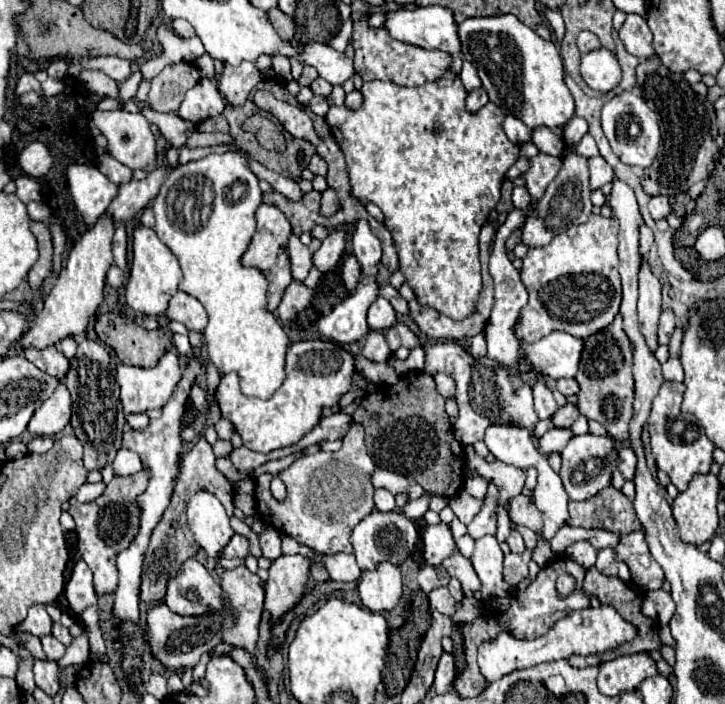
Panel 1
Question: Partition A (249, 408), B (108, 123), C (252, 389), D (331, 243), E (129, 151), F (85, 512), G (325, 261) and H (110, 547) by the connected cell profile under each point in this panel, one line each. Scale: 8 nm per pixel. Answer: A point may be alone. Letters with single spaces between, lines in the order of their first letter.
A
B E
C
D G
F H

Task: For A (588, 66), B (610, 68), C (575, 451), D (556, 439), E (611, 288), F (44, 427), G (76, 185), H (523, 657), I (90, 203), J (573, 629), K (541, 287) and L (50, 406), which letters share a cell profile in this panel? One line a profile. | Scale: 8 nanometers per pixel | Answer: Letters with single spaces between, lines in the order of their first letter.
A B
C
D
E K
F L
G I
H J

